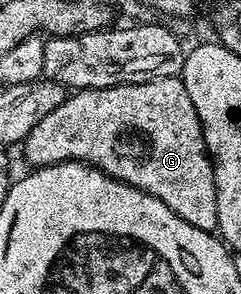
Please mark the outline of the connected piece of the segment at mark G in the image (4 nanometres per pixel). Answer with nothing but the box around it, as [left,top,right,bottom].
[22,76,218,233]

